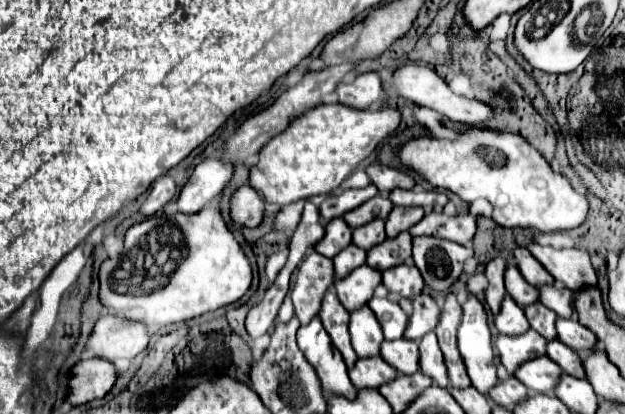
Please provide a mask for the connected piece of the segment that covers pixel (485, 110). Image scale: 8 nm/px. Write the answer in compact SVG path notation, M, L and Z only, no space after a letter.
M403 65L399 67L395 73L391 73L387 79L385 79L385 97L389 95L397 95L397 97L403 97L415 105L425 105L425 107L431 107L435 109L437 113L453 119L453 121L459 121L459 123L467 123L467 125L481 125L485 119L489 119L493 113L491 113L491 107L481 103L481 101L475 101L475 99L467 99L467 97L461 97L461 95L455 95L447 83L427 65Z

